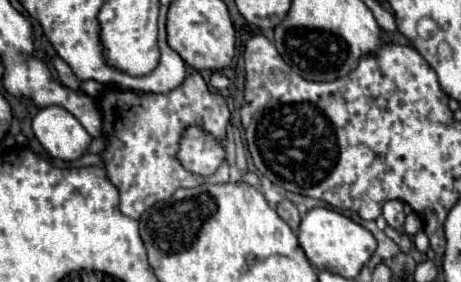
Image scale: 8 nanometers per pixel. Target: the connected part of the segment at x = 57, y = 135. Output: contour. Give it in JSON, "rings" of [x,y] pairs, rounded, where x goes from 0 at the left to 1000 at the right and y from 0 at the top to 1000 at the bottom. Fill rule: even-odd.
{"rings":[[[106,372],[72,415],[72,472],[93,528],[124,564],[163,571],[189,543],[197,479],[137,379]]]}

